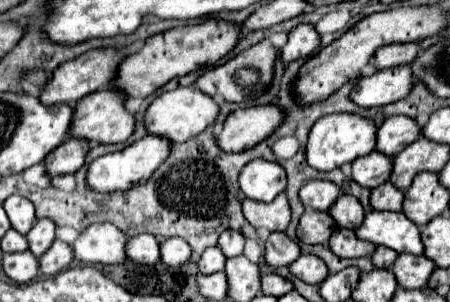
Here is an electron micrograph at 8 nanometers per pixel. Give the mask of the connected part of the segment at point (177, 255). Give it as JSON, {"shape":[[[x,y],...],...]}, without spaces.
{"shape":[[[181,238],[163,240],[159,244],[159,250],[161,250],[161,262],[165,266],[171,266],[171,268],[177,268],[177,266],[185,264],[191,256],[189,244],[185,244],[185,240],[181,240]]]}

